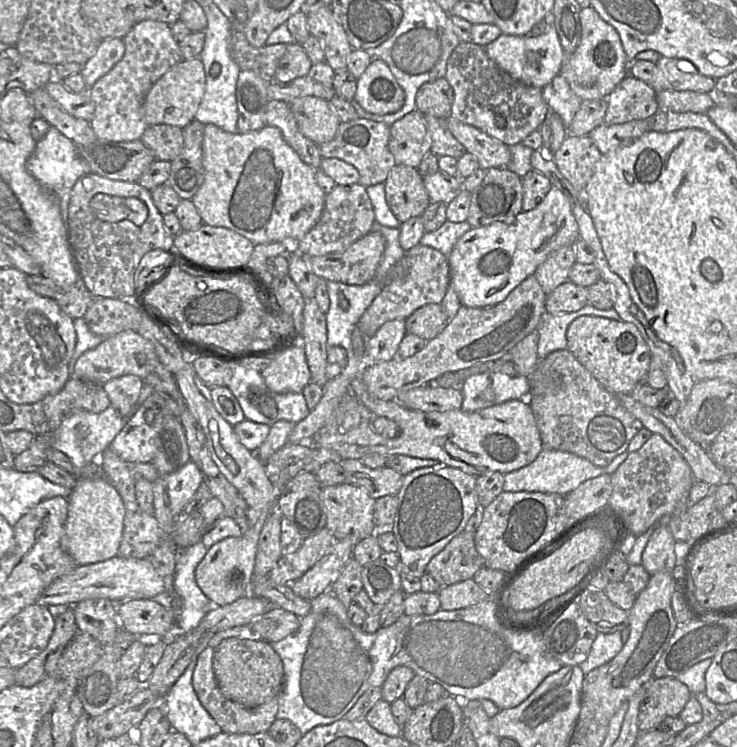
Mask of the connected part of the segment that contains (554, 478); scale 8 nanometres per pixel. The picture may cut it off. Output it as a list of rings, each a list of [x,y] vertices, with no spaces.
[[[542,449],[536,459],[530,464],[504,474],[503,491],[556,493],[565,496],[588,479],[603,474],[613,474],[628,455],[629,452],[625,451],[615,457],[609,465],[599,467],[592,464],[589,460],[570,452]]]

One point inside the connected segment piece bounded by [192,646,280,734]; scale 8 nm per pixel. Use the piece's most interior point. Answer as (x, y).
(232, 717)

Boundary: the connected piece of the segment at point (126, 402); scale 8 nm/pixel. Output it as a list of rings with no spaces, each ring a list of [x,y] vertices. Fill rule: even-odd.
[[[135,375],[113,378],[103,385],[111,407],[124,418],[130,418],[138,406],[138,399],[143,387],[143,379]]]

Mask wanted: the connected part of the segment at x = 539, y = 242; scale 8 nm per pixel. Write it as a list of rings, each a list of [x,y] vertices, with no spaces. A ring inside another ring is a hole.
[[[554,186],[543,200],[529,211],[521,211],[511,223],[494,222],[471,228],[457,241],[448,256],[450,285],[460,303],[485,307],[503,301],[554,250],[572,245],[579,238],[578,224],[568,198]]]

